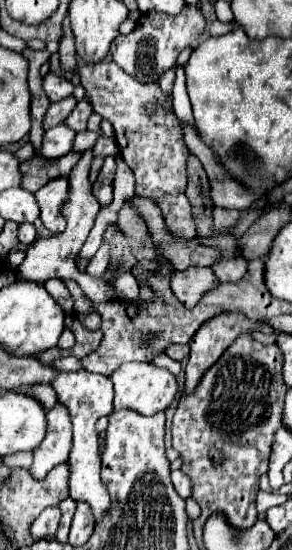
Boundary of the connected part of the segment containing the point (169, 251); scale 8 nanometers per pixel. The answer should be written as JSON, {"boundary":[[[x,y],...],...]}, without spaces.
{"boundary":[[[134,195],[134,197],[132,197],[132,203],[136,203],[134,209],[136,209],[138,215],[144,219],[144,223],[146,223],[150,235],[152,235],[152,241],[154,241],[154,245],[156,245],[158,255],[166,257],[166,259],[174,265],[174,269],[184,271],[184,269],[188,269],[188,267],[192,267],[192,265],[210,267],[214,261],[218,261],[220,253],[222,253],[224,257],[238,257],[238,251],[236,251],[236,237],[224,233],[224,235],[218,235],[216,239],[204,239],[204,237],[194,237],[194,239],[174,239],[174,237],[168,233],[168,227],[166,227],[166,223],[164,223],[162,211],[152,203],[152,199]]]}

